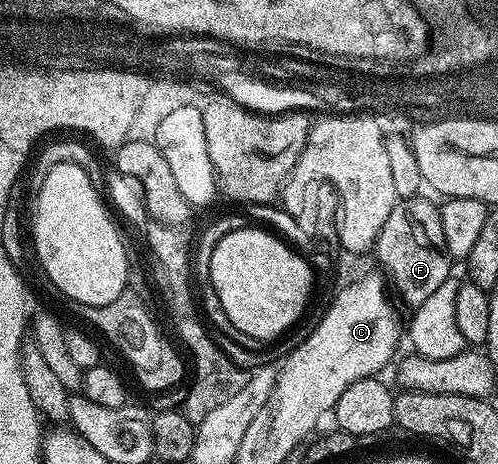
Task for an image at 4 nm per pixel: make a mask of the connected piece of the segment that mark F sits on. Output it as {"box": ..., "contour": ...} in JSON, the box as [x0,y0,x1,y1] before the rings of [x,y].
{"box":[373,197,453,308],"contour":[[[423,197],[396,201],[393,212],[389,212],[389,220],[385,220],[385,228],[381,228],[377,236],[373,251],[373,257],[383,265],[382,273],[397,298],[399,293],[398,301],[403,301],[408,308],[425,304],[426,298],[433,296],[433,292],[437,292],[437,288],[441,288],[441,284],[453,274],[452,259],[443,245],[439,206]]]}

